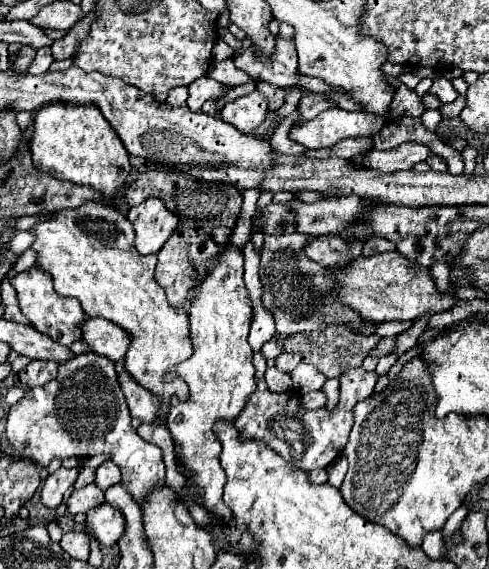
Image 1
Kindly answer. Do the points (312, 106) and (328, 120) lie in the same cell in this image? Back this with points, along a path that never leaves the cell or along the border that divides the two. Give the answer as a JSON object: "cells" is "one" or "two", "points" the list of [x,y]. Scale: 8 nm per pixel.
{"cells":"two","points":[[294,126],[307,123],[311,119],[316,119],[317,115],[334,106]]}

